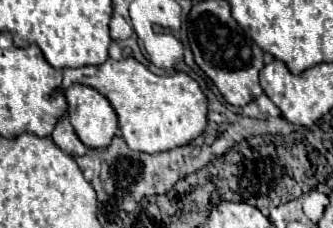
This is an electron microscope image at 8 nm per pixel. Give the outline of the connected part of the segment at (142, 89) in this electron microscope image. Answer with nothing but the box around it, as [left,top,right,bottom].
[59,59,207,153]

